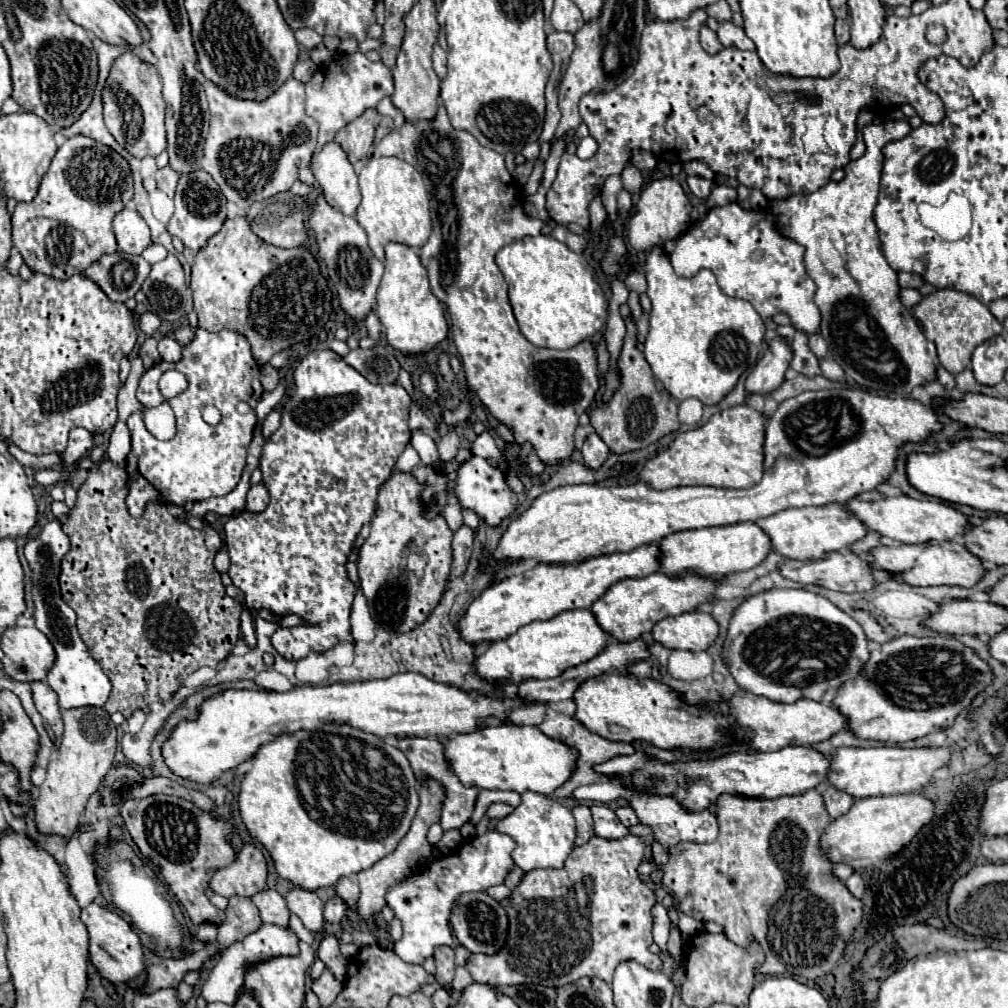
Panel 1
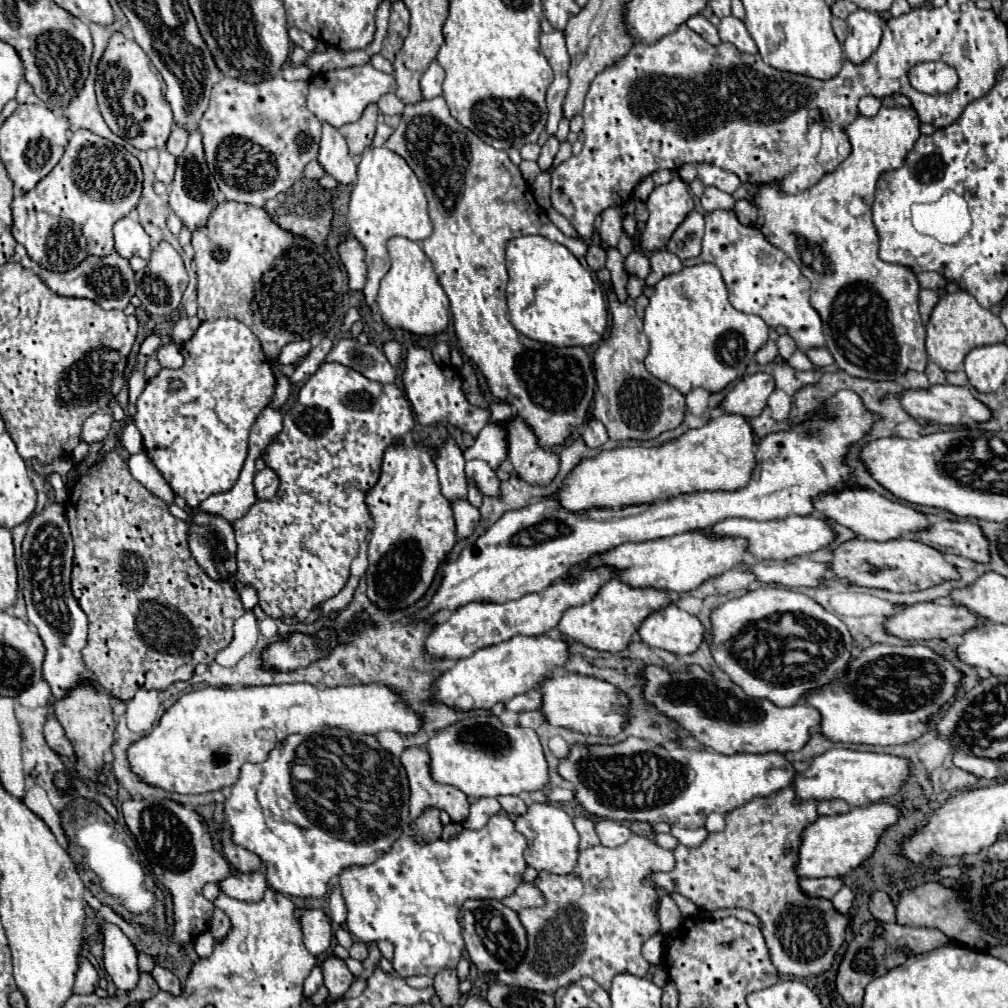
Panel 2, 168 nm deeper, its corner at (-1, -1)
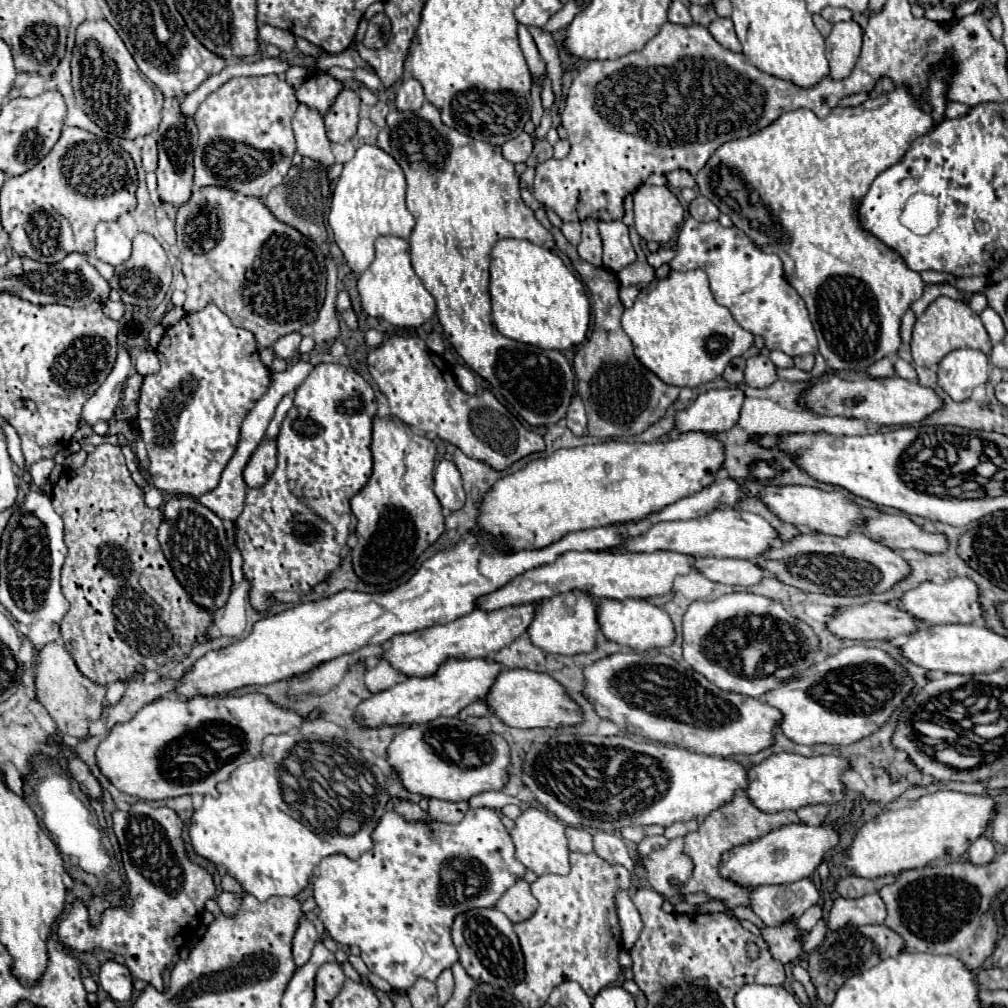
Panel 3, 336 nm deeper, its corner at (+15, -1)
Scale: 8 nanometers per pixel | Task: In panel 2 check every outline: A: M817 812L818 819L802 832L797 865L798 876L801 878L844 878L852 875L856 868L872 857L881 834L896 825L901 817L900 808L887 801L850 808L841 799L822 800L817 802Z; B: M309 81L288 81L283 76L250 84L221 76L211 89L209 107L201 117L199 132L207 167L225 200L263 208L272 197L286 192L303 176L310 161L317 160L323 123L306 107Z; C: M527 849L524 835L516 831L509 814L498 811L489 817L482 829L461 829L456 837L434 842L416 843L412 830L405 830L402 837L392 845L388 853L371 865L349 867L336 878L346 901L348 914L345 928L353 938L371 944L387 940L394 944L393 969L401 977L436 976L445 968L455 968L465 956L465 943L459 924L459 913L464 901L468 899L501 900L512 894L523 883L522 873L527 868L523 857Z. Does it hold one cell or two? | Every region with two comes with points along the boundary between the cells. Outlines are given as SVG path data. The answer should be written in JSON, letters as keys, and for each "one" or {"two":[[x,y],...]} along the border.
{"A":{"two":[[850,810],[845,813],[819,816]]},"B":"one","C":"one"}

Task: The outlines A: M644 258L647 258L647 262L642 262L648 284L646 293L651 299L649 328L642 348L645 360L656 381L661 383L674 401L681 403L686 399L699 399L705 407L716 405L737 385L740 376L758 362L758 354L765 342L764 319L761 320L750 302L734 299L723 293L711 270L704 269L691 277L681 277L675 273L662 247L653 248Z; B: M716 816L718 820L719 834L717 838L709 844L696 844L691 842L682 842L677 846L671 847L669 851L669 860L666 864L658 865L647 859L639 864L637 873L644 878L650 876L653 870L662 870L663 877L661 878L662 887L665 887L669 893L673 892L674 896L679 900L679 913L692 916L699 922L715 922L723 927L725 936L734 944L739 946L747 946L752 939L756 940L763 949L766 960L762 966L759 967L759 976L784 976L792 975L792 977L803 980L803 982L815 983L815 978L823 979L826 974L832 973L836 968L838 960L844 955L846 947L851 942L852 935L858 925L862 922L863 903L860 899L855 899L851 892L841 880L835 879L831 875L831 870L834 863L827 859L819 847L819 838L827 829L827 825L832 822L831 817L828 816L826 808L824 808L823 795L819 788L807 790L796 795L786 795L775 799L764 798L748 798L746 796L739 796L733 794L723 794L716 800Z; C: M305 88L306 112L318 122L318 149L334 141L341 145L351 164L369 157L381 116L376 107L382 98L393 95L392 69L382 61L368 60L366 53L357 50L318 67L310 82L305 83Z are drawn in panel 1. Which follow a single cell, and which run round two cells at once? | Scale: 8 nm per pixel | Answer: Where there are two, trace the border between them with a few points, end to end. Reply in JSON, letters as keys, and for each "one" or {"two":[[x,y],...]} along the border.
{"A":"one","B":"one","C":{"two":[[375,107],[367,107],[357,117],[341,127],[334,134],[334,140]]}}

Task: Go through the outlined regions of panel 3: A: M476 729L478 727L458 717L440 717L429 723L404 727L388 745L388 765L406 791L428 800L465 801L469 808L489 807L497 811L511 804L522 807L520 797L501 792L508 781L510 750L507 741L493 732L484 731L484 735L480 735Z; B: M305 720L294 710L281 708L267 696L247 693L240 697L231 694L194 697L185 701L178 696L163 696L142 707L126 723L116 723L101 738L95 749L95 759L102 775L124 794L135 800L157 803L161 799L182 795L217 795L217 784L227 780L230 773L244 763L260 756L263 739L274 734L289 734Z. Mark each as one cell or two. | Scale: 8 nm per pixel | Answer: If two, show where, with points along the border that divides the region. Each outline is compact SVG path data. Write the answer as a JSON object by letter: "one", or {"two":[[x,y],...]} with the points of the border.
{"A":{"two":[[500,791],[485,790],[472,796],[467,802]]},"B":"one"}

